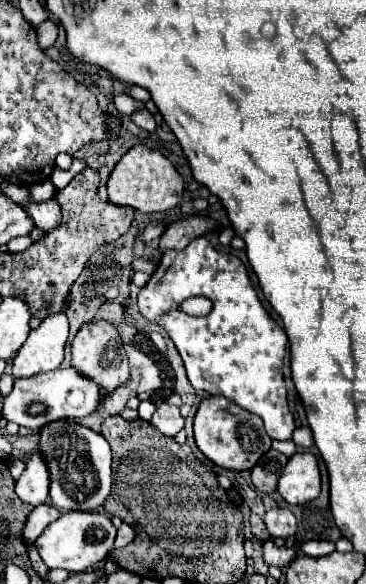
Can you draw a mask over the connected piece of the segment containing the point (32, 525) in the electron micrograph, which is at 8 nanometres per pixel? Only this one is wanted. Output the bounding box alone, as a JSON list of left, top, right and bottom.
[23,503,59,545]

